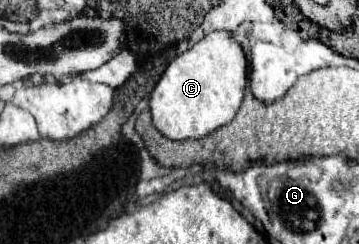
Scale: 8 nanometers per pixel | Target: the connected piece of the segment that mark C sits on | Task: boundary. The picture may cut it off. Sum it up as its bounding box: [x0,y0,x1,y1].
[150,32,246,140]

